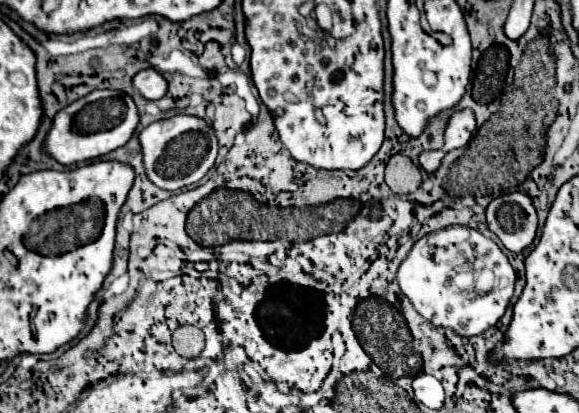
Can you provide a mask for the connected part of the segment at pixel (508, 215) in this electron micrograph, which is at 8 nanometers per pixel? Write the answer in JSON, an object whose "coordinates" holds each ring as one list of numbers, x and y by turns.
{"coordinates":[[509,192,493,198,487,206,487,226,509,252,523,252,537,236,537,212,531,196]]}

